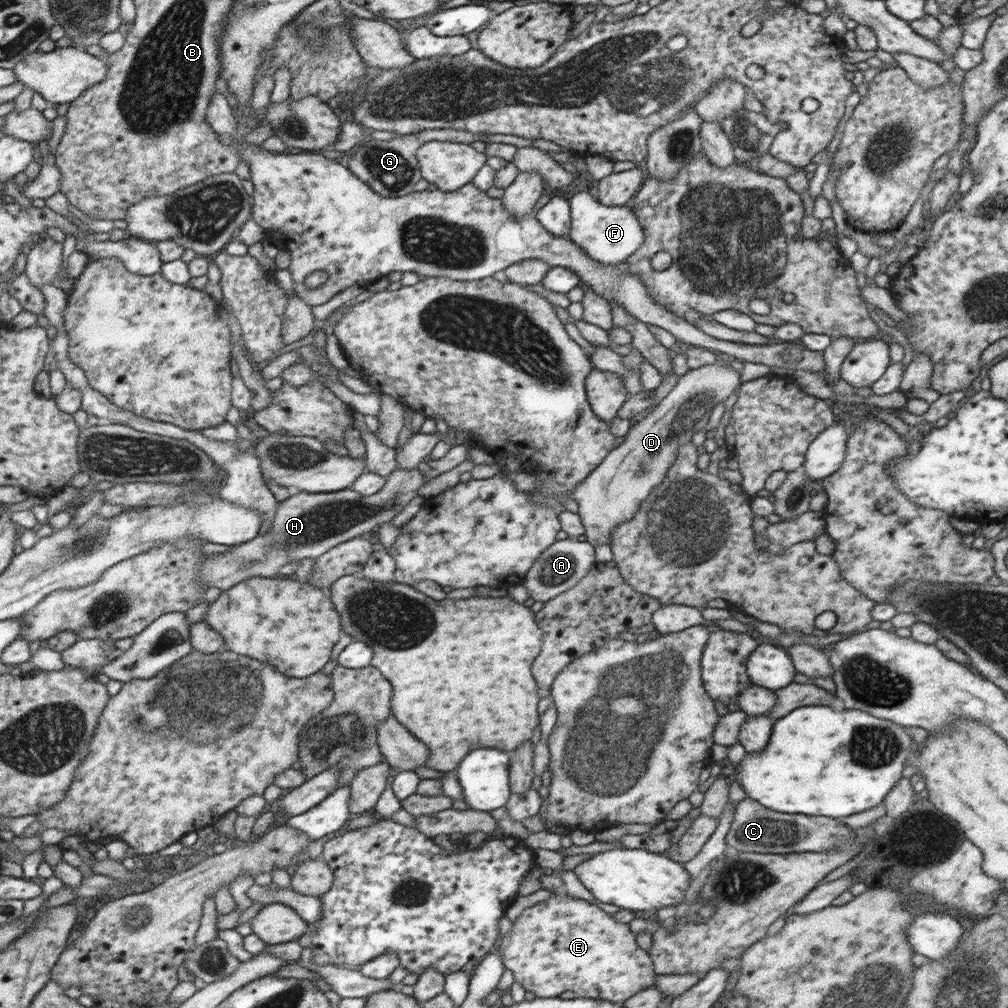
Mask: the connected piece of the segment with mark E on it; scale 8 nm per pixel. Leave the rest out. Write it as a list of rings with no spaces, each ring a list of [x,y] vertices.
[[[555,894],[547,900],[525,908],[512,923],[506,937],[498,940],[498,950],[506,970],[513,972],[516,982],[536,997],[558,997],[562,992],[576,992],[579,997],[602,999],[622,1004],[637,992],[655,986],[656,974],[652,957],[636,943],[636,935],[628,923],[606,913],[600,906],[566,894]]]

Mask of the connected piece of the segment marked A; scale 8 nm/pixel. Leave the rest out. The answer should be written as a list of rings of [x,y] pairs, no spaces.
[[[576,538],[558,540],[554,544],[550,544],[534,561],[522,584],[524,584],[529,598],[546,603],[562,592],[573,588],[586,576],[595,562],[594,547],[588,541],[578,541]]]

